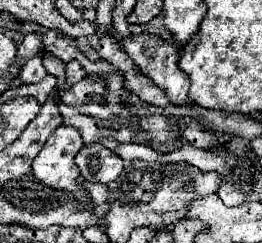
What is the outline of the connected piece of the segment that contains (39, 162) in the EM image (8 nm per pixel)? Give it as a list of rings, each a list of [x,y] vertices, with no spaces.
[[[60,125],[46,141],[42,151],[34,157],[32,171],[36,179],[54,189],[66,189],[80,197],[80,205],[90,207],[90,195],[76,183],[80,175],[78,165],[74,163],[76,153],[84,147],[80,133],[74,127]]]

